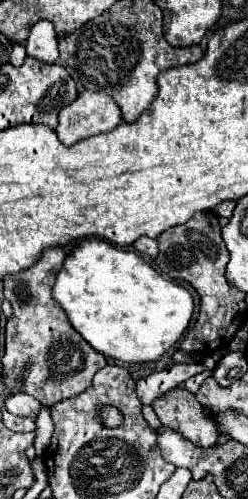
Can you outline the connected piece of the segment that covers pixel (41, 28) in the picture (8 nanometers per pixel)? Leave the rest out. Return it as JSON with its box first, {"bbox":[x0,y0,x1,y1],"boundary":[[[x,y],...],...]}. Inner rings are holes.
{"bbox":[25,20,59,62],"boundary":[[[39,20],[33,28],[31,34],[25,42],[27,54],[33,58],[43,58],[43,62],[55,62],[59,58],[59,48],[57,48],[57,32],[49,20]]]}

